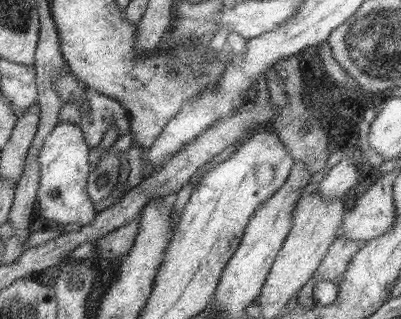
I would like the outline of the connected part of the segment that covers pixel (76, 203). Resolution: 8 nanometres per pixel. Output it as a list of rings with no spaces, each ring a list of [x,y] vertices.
[[[58,122],[51,133],[43,139],[37,153],[37,164],[40,164],[39,187],[35,210],[45,220],[53,220],[62,226],[78,224],[83,226],[91,223],[97,214],[93,202],[86,191],[86,178],[89,174],[88,150],[85,136],[75,122]]]

